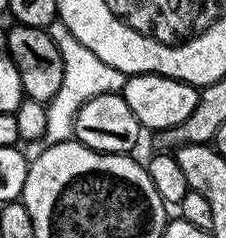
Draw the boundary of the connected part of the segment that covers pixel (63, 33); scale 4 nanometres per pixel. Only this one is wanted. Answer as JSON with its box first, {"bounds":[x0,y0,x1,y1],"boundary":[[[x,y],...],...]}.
{"bounds":[22,21,127,164],"boundary":[[[62,21],[51,23],[48,32],[62,58],[61,87],[54,98],[47,102],[45,134],[40,139],[26,141],[22,145],[23,156],[30,164],[36,161],[49,146],[63,144],[74,137],[75,118],[81,106],[90,98],[99,97],[103,93],[120,93],[127,81],[126,73],[117,70],[101,61],[91,50],[77,42],[71,31]]]}

